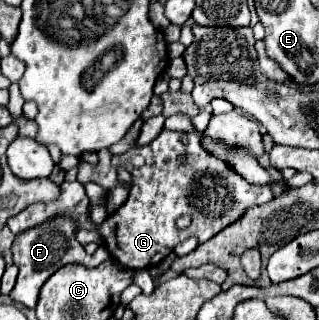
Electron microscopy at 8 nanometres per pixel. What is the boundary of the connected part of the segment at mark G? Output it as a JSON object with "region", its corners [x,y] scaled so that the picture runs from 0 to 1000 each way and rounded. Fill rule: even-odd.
{"region":[[[514,400],[483,444],[420,456],[351,494],[351,519],[382,513],[414,544],[420,581],[401,625],[307,719],[345,800],[408,844],[495,831],[577,744],[614,738],[627,756],[646,756],[746,688],[771,650],[834,638],[859,619],[846,581],[777,575],[702,500],[646,475],[608,413],[577,419]],[[571,669],[602,675],[602,700],[583,719],[552,713],[552,681]]]}

